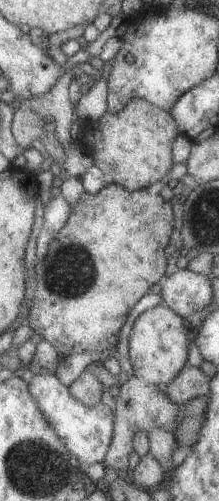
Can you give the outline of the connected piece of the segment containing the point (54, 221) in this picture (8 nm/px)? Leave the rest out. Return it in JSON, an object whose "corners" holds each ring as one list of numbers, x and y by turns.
{"corners":[[60,194,50,196,50,202,45,206,44,225,37,239,37,260,44,260,48,254,50,243,56,235,66,226,72,209,70,204]]}

